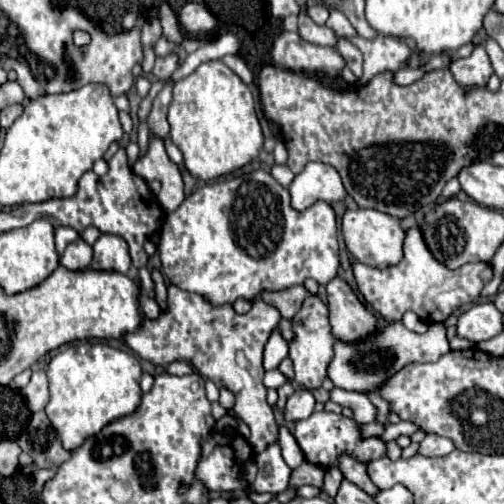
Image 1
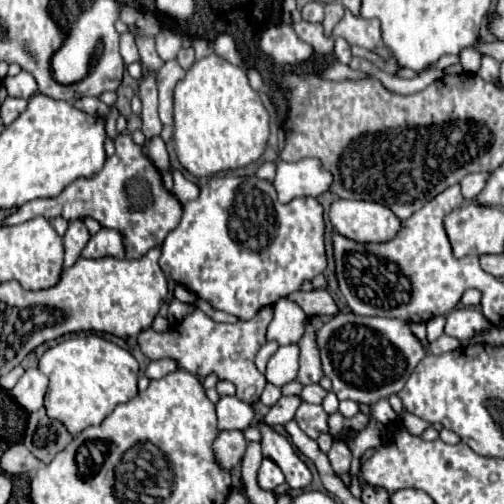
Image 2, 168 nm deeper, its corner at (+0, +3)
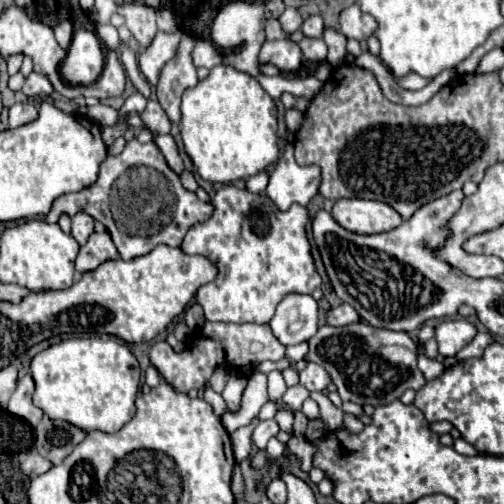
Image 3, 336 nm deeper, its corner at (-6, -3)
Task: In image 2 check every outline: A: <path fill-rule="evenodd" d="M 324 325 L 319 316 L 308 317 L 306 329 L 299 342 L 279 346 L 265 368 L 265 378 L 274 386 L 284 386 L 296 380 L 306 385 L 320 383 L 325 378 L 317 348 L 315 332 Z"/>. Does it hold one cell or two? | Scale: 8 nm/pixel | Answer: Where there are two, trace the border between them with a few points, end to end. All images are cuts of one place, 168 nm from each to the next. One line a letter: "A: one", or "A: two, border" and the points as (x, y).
A: two, border (297, 342), (299, 351), (296, 379)

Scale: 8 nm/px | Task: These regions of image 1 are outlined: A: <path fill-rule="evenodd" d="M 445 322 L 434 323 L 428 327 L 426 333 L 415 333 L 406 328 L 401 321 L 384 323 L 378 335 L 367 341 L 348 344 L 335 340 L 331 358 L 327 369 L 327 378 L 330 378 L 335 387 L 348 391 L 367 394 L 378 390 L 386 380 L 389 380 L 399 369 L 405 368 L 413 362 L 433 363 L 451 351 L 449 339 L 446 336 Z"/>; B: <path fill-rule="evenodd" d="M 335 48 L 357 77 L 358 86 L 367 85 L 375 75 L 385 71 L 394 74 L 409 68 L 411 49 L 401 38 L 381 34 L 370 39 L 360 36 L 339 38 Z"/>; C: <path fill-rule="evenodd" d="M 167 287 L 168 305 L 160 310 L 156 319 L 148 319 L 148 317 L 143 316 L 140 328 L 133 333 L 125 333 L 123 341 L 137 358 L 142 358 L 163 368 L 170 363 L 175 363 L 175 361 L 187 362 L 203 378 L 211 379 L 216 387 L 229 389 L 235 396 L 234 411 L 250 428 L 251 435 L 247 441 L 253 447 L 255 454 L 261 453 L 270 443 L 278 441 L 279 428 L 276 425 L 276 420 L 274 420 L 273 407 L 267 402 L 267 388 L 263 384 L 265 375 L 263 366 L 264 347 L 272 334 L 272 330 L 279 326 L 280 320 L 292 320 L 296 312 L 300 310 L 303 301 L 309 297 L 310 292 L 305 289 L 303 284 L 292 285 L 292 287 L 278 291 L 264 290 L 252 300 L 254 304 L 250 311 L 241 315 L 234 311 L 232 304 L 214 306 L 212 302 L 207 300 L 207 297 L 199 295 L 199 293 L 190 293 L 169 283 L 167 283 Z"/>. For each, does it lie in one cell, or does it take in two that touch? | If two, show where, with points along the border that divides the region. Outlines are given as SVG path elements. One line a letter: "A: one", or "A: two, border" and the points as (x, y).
A: one
B: two, border (348, 40), (359, 50), (362, 56), (362, 73), (359, 78)
C: two, border (257, 298), (259, 297), (268, 304), (271, 304), (282, 319)

